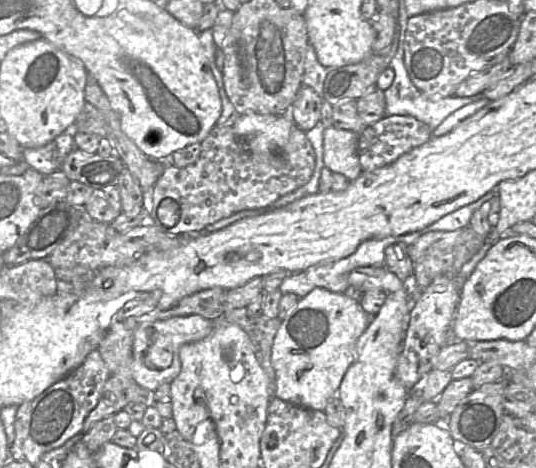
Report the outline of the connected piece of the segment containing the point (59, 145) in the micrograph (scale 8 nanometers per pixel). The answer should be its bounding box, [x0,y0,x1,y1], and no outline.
[22,131,75,176]

